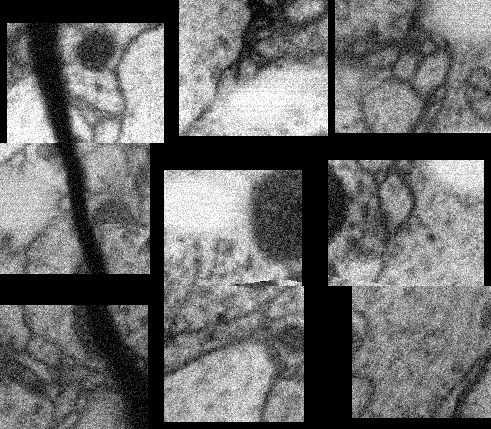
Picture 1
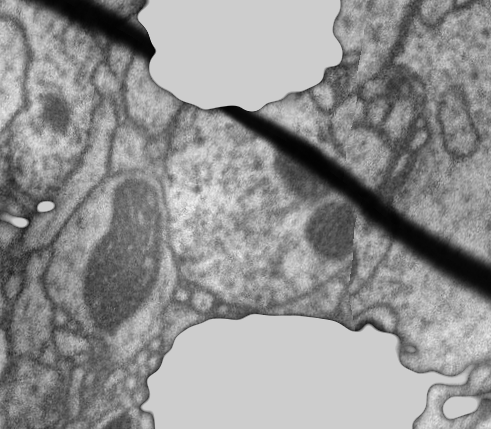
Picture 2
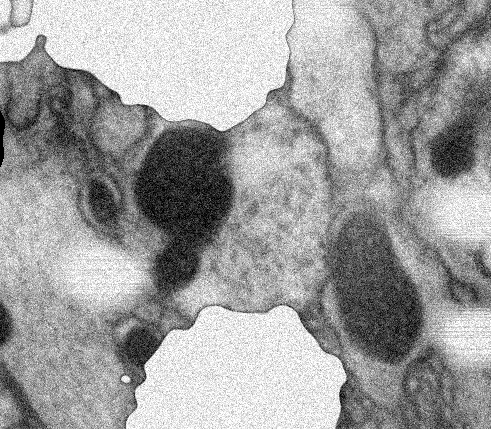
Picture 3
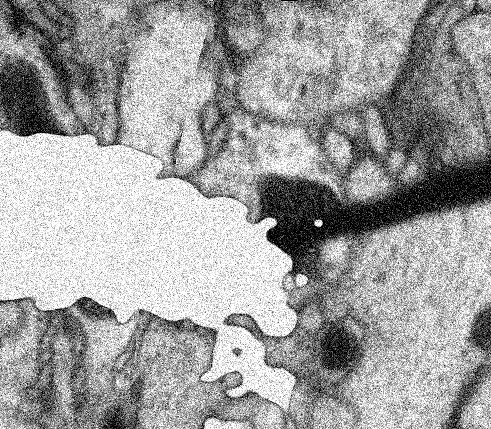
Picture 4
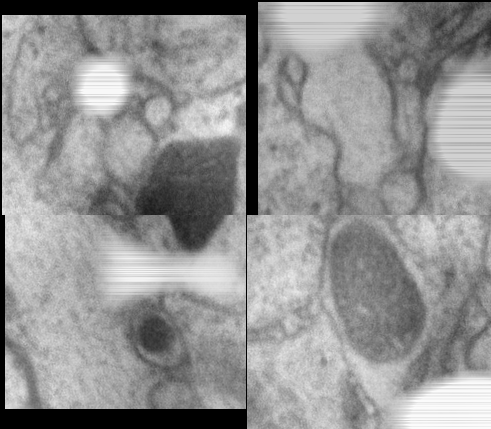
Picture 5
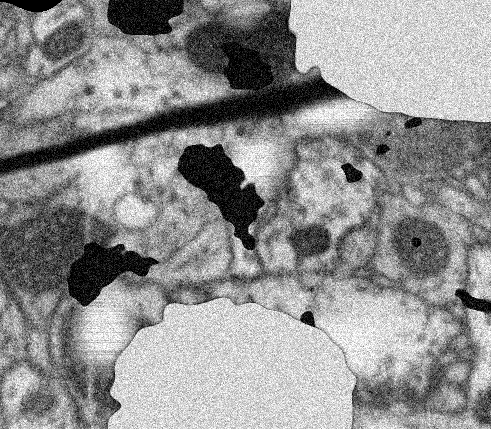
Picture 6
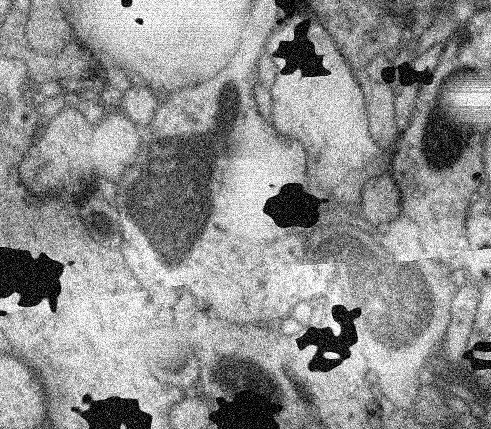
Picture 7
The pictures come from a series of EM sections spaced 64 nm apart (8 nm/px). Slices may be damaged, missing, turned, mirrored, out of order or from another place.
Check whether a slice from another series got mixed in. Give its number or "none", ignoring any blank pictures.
6

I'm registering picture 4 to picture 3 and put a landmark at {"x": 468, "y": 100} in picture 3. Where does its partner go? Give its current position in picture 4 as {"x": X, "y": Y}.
{"x": 30, "y": 96}

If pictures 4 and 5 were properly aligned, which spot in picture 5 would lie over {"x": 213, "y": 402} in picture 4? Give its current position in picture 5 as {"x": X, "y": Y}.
{"x": 268, "y": 406}

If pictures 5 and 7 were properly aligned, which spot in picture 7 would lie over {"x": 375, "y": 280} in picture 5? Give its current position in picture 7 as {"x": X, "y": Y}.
{"x": 391, "y": 278}

